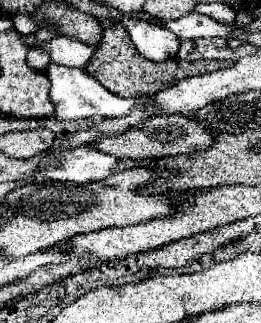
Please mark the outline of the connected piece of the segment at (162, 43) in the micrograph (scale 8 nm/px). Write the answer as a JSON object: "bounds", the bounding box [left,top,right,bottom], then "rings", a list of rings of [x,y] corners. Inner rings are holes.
{"bounds":[99,16,179,60],"rings":[[[125,16],[119,20],[100,18],[99,22],[103,29],[109,28],[116,22],[125,24],[125,30],[129,32],[137,52],[145,58],[165,60],[165,58],[173,58],[177,54],[179,38],[173,32],[169,32],[157,24],[151,24],[151,22],[145,22],[139,18],[125,18]]]}

